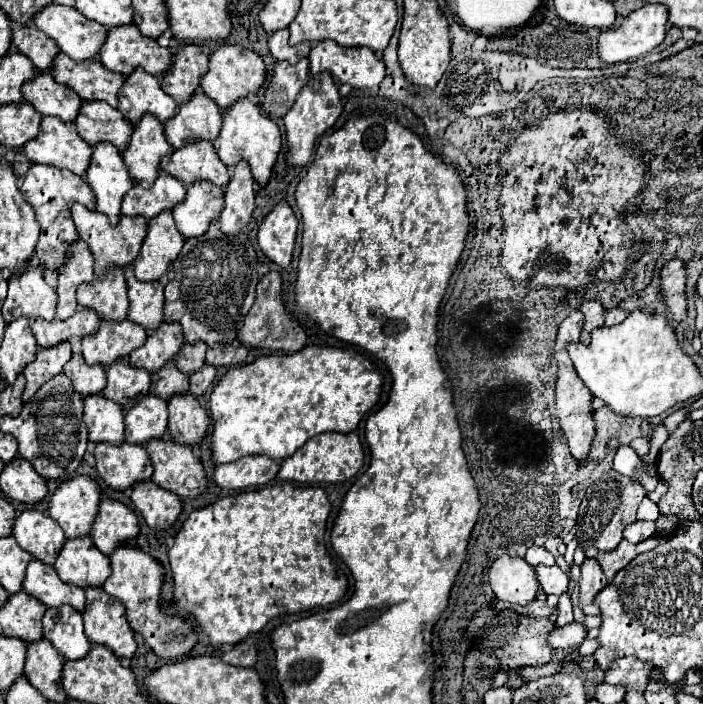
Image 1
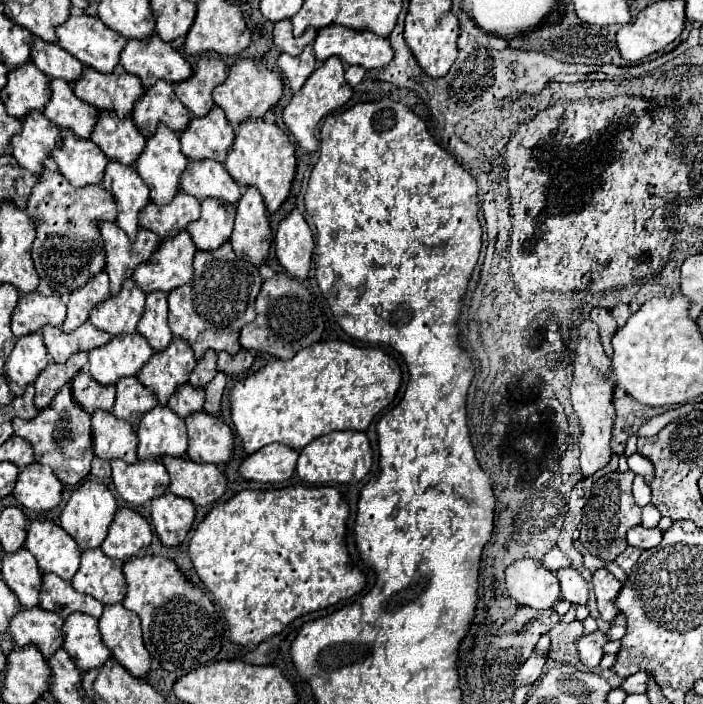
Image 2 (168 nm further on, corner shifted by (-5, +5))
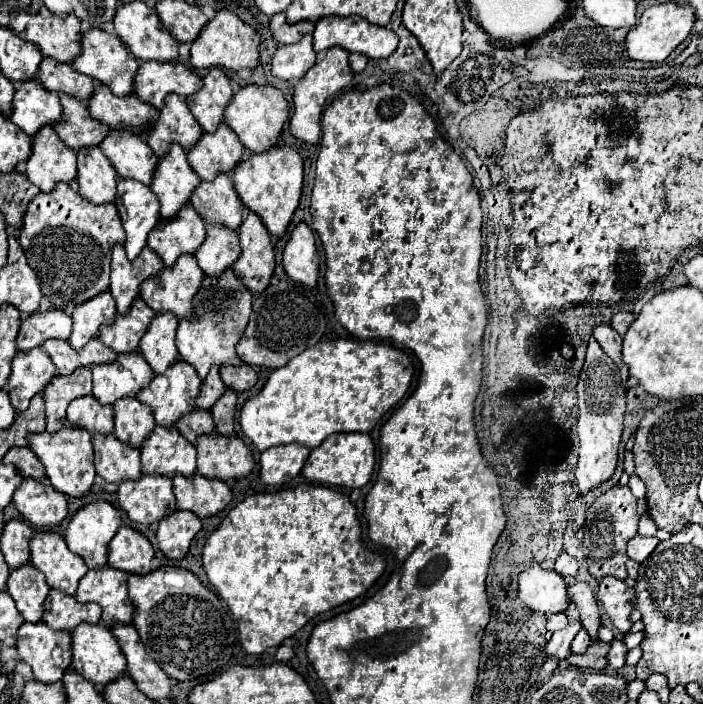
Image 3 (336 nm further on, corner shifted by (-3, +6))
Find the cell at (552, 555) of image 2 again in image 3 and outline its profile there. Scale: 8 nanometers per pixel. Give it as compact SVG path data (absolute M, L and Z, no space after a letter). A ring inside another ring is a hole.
M561 553L555 561L555 571L563 577L575 577L577 575L577 561L569 553Z

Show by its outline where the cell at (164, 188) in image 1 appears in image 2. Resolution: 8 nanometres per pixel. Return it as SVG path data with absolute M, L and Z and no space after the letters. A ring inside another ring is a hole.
M179 190L179 194L175 194L175 198L167 206L159 206L155 202L143 206L143 210L139 212L139 226L153 230L161 238L169 238L197 218L199 200Z

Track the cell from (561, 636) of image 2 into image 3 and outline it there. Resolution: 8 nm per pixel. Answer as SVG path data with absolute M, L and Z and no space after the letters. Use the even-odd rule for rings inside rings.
M597 641L597 643L589 645L589 649L587 649L585 655L581 655L581 657L571 655L571 657L569 657L569 663L575 665L575 667L583 667L583 669L605 671L609 649L611 649L611 645L607 645L607 643L603 643L603 641Z

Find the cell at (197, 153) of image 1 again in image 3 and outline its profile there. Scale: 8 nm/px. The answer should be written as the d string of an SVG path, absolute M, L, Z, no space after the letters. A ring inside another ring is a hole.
M221 173L211 183L203 181L193 191L191 205L207 225L221 223L233 231L241 227L241 221L245 217L245 207L235 193L233 181L225 173Z

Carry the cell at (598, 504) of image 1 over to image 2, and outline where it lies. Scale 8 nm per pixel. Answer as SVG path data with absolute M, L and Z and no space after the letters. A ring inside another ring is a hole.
M631 470L627 472L611 472L599 478L593 488L591 488L591 498L587 500L583 508L583 518L579 526L579 542L585 546L585 550L593 556L605 558L605 560L615 560L625 548L627 540L625 534L631 526L641 524L641 508L637 506L633 498L633 478L635 474ZM619 508L619 510L617 510Z

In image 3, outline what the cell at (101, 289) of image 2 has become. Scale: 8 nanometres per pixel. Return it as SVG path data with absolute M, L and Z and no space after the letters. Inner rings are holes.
M109 291L93 297L87 303L81 303L73 311L73 333L69 337L69 345L73 349L81 349L93 339L101 325L111 325L115 321L117 309Z

